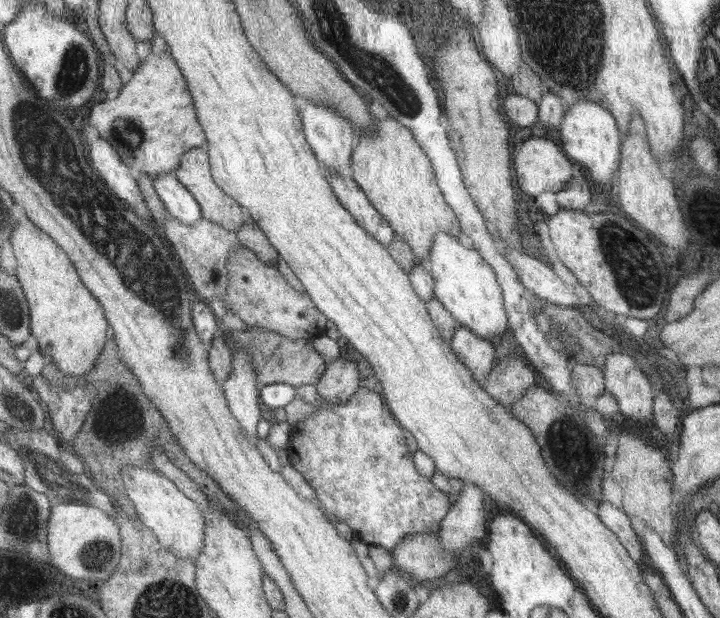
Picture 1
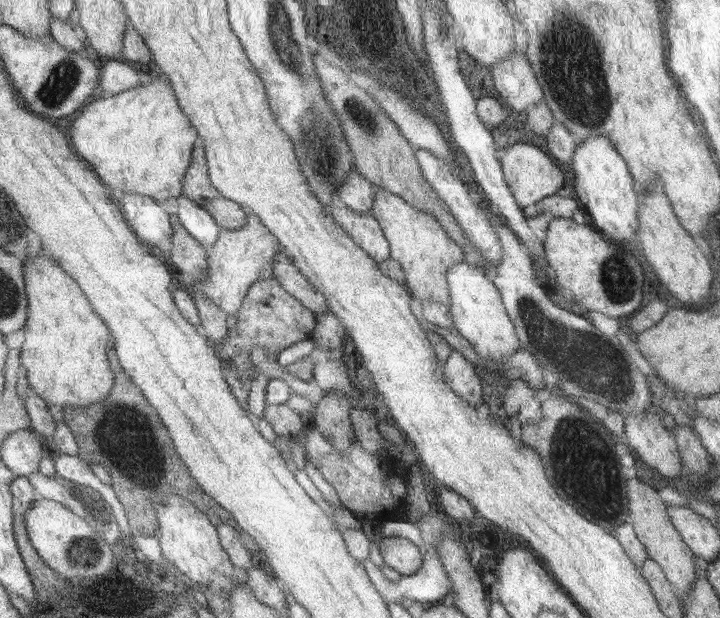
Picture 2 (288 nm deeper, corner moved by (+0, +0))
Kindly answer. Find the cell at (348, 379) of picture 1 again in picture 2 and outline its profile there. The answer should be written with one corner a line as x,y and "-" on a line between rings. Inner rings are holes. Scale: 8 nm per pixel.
329,390
313,412
313,424
321,430
325,440
329,440
339,450
349,450
357,440
351,424
353,408
355,406
351,406
345,394
339,390

